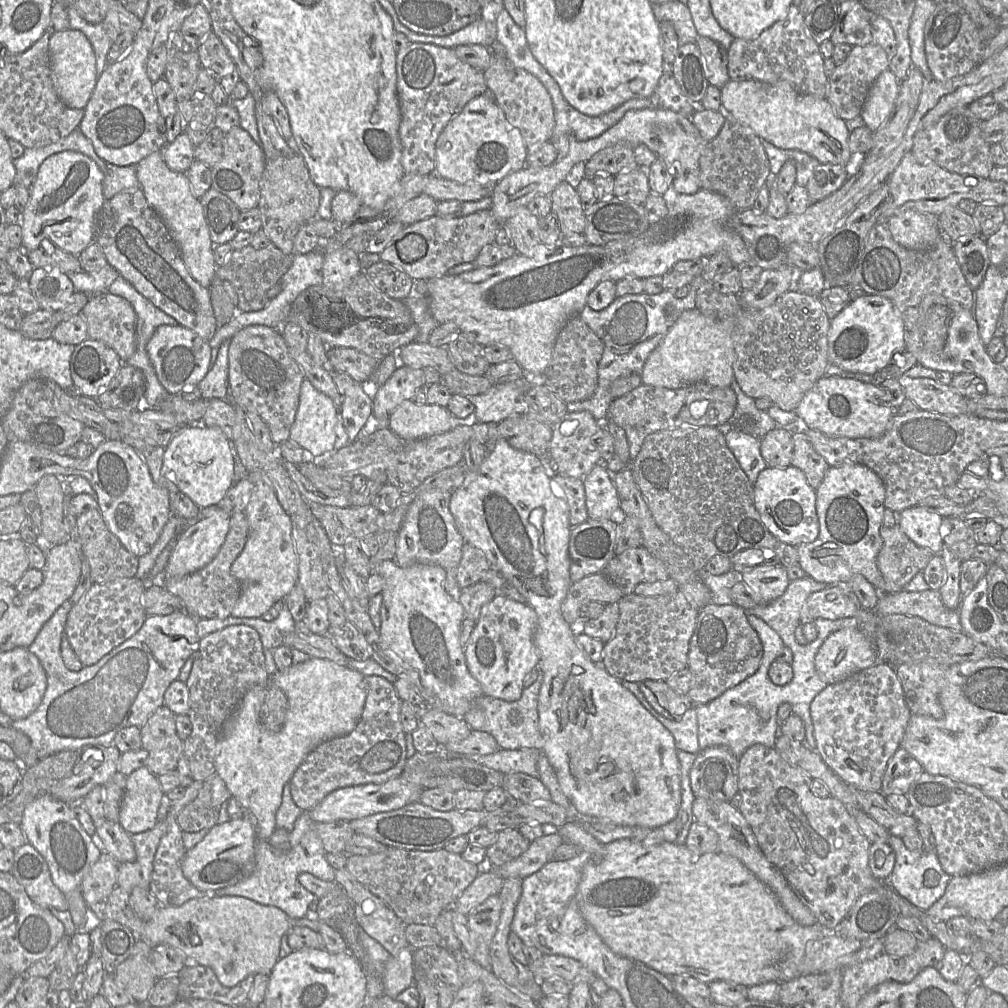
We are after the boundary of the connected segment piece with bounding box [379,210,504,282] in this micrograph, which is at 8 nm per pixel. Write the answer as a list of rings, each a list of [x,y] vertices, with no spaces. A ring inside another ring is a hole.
[[[490,210],[450,219],[435,215],[405,226],[379,254],[380,260],[404,272],[415,282],[442,277],[454,266],[472,263],[484,247],[495,242],[496,234],[502,226],[504,225],[493,216]],[[409,234],[418,234],[427,243],[426,254],[412,263],[403,262],[397,252],[398,243]]]

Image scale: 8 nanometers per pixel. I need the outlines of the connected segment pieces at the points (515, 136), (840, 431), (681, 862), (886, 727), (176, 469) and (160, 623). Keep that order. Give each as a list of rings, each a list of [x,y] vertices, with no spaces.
[[[489,93],[470,100],[442,130],[436,142],[435,173],[460,184],[493,186],[527,164],[527,148],[517,128],[506,119]]]
[[[822,377],[805,394],[795,410],[810,429],[831,437],[880,438],[895,415],[891,396],[881,387],[852,378]]]
[[[621,839],[603,847],[603,852],[590,860],[583,868],[577,888],[577,903],[585,921],[591,925],[604,943],[617,955],[640,961],[650,968],[670,977],[673,975],[689,975],[703,983],[724,980],[751,987],[767,982],[775,982],[782,977],[784,963],[798,965],[805,954],[809,941],[822,938],[826,930],[818,922],[812,926],[798,924],[783,908],[773,892],[762,883],[739,859],[721,852],[698,854],[690,850],[686,844],[678,845],[663,842],[657,845],[644,845],[631,839]]]
[[[878,662],[843,681],[828,684],[813,699],[810,714],[814,726],[816,751],[824,762],[848,785],[861,790],[880,791],[888,762],[900,748],[912,716],[895,667]]]
[[[203,424],[183,426],[165,447],[161,476],[174,482],[179,491],[199,508],[218,505],[233,485],[235,461],[231,442],[217,427]]]
[[[65,601],[42,626],[35,640],[27,649],[39,659],[46,673],[47,686],[38,707],[28,717],[12,720],[11,727],[23,732],[31,741],[40,760],[63,750],[82,750],[89,745],[114,745],[115,735],[123,728],[141,728],[149,717],[162,705],[168,686],[178,679],[187,659],[198,649],[200,638],[195,619],[185,611],[175,611],[169,615],[146,617],[142,627],[129,639],[103,656],[97,663],[71,671],[61,657],[61,641],[68,614],[74,605]]]

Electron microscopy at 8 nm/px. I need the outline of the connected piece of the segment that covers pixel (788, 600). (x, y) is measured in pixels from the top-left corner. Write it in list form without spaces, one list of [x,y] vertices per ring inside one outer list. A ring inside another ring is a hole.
[[[806,575],[804,578],[790,581],[786,591],[776,600],[765,605],[757,605],[750,609],[745,609],[748,613],[754,614],[764,620],[772,629],[774,629],[781,637],[784,645],[788,648],[794,648],[794,645],[799,644],[795,638],[796,628],[802,624],[811,621],[810,617],[806,617],[806,602],[810,595],[814,592],[823,590],[829,587],[830,584],[816,581]]]

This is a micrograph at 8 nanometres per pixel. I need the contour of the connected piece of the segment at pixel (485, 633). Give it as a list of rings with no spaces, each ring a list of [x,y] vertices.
[[[497,594],[481,609],[480,617],[464,648],[470,674],[480,683],[483,694],[507,702],[521,698],[524,679],[540,664],[534,644],[537,614],[527,603]]]

